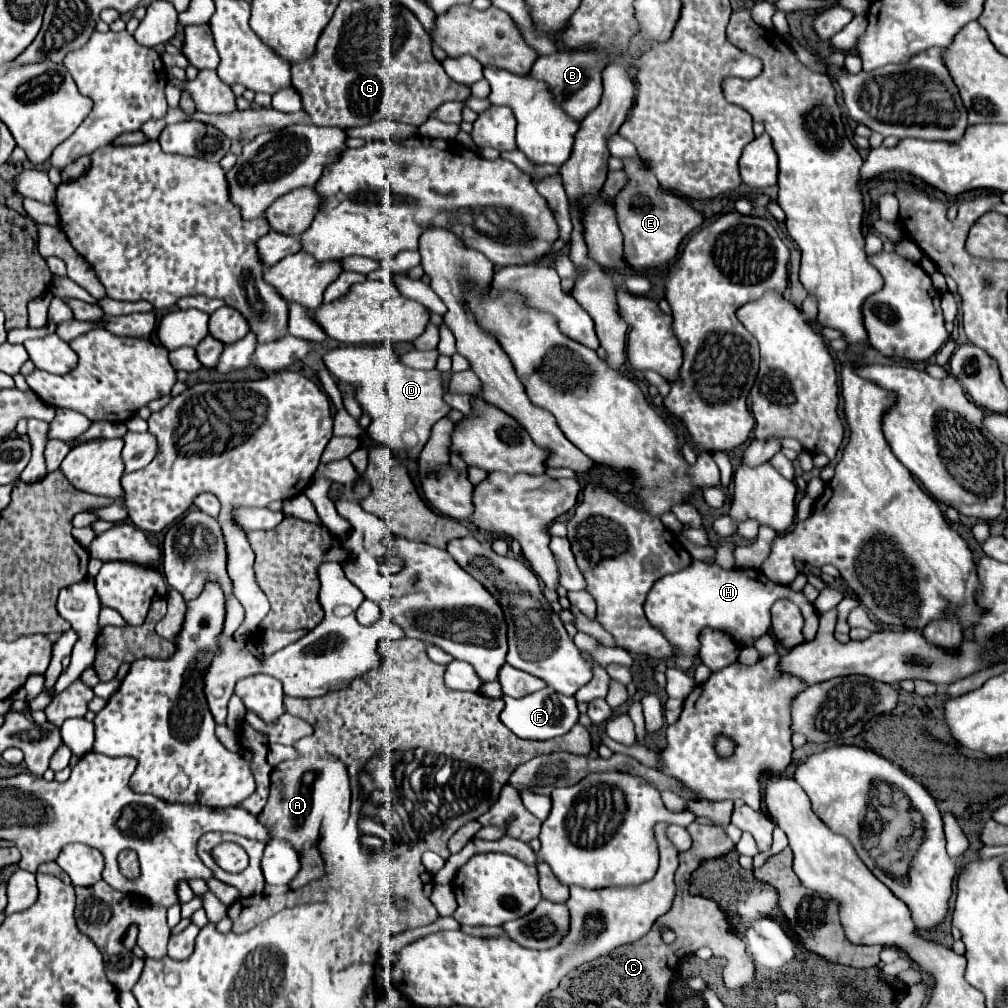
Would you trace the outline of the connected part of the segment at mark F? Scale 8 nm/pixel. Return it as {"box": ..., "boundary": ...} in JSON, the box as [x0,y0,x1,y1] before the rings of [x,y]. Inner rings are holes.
{"box":[501,687,579,739],"boundary":[[[545,687],[521,699],[505,697],[505,709],[501,711],[501,721],[521,739],[553,739],[565,735],[577,723],[577,717],[579,711],[577,711],[575,697],[561,695],[551,687]]]}

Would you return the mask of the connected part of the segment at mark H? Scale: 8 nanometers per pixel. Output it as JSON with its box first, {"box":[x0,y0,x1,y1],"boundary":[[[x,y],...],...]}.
{"box":[645,559,819,671],"boundary":[[[693,559],[687,569],[661,577],[647,595],[645,615],[651,625],[659,629],[671,643],[675,665],[687,671],[693,667],[693,661],[699,655],[699,633],[705,627],[727,633],[737,647],[751,647],[755,639],[771,629],[771,607],[777,599],[789,599],[801,607],[805,619],[803,637],[805,641],[811,641],[817,633],[819,617],[803,593],[795,593],[787,585],[769,581],[757,569],[749,569],[749,573],[743,569],[725,571],[711,561]]]}

